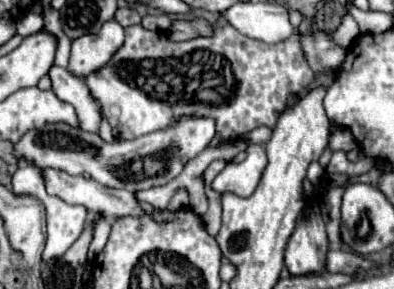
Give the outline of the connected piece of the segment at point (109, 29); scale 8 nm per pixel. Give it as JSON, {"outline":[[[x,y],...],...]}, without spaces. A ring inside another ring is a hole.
{"outline":[[[111,19],[99,33],[87,33],[71,43],[69,71],[77,77],[87,77],[93,69],[99,69],[109,57],[123,45],[123,27]]]}

